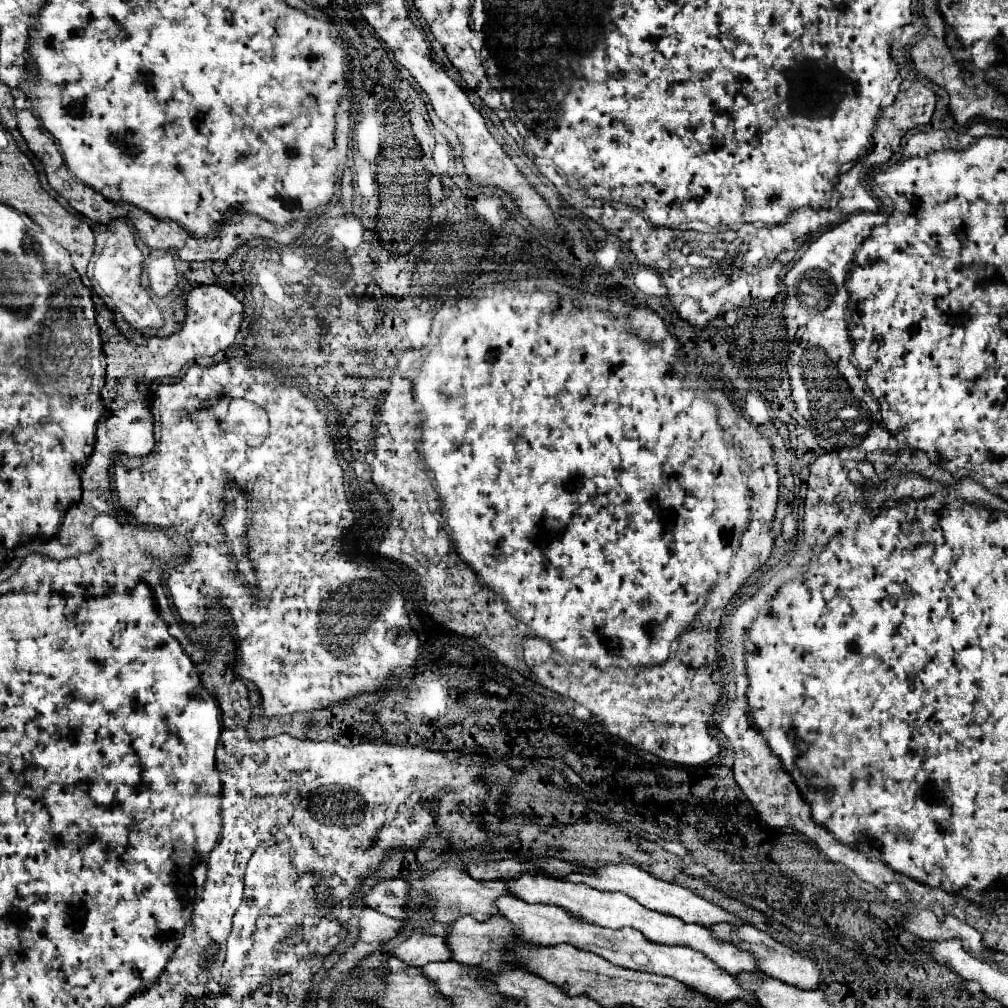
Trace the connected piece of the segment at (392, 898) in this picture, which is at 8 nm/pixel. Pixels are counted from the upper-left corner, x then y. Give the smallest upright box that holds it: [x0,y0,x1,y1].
[364,878,410,920]

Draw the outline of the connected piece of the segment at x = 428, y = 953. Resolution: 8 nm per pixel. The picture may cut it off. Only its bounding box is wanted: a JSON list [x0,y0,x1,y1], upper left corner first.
[394,922,452,966]

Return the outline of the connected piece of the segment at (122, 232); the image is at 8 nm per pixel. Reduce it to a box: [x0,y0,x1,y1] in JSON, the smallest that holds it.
[94,224,164,328]

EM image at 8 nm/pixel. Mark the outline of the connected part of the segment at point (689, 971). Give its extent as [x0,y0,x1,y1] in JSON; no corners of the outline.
[496,896,760,1006]

